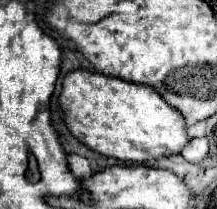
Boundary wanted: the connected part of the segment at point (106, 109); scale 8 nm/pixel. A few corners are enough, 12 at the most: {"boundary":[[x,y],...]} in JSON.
{"boundary":[[78,68],[58,100],[74,138],[142,164],[190,140],[156,90]]}

